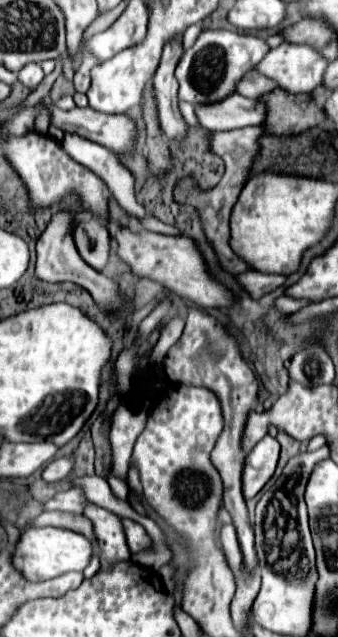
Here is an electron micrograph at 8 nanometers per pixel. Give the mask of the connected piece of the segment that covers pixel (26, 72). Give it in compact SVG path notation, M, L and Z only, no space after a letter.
M29 64L29 66L21 68L21 72L19 72L19 80L21 80L27 88L37 88L37 86L41 84L43 76L45 76L45 74L43 74L43 70L41 70L39 64Z

